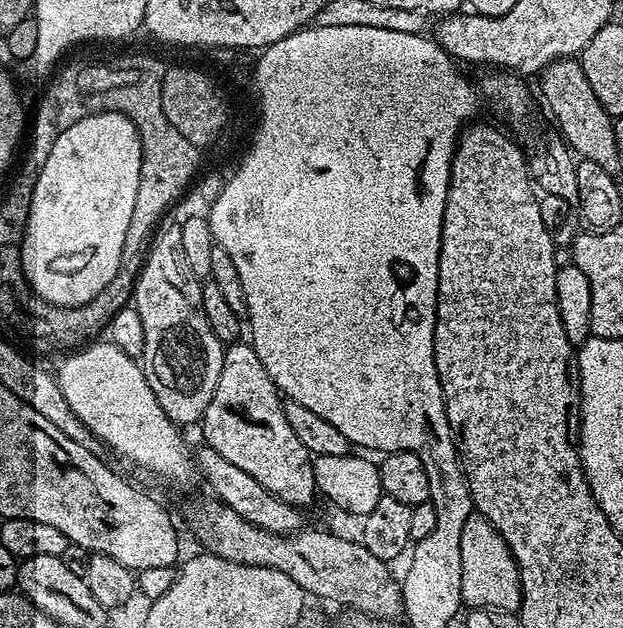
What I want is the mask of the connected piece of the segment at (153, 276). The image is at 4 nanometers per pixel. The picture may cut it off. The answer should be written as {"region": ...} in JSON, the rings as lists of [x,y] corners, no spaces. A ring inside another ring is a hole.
{"region":[[[166,219],[153,232],[152,244],[146,254],[134,285],[132,308],[144,323],[144,351],[140,364],[156,403],[164,405],[164,415],[179,427],[197,426],[212,394],[220,383],[223,370],[224,342],[212,335],[208,319],[202,313],[203,282],[188,265],[183,250],[180,222]]]}

